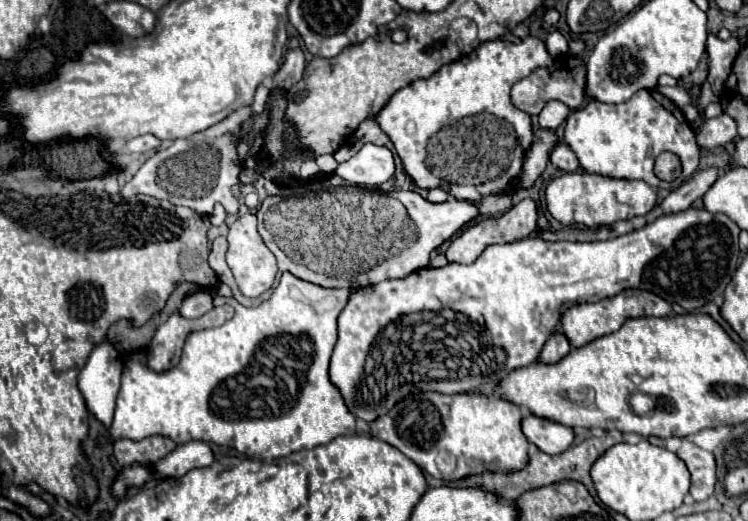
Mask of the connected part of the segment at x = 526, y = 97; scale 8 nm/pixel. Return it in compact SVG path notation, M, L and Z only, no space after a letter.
M562 57L558 61L554 61L552 67L546 69L536 69L532 75L520 79L518 83L514 83L512 87L512 103L528 113L528 115L538 115L542 111L542 107L550 101L550 99L560 99L562 103L566 103L570 109L578 109L586 95L584 95L584 81L586 81L586 65L580 57Z

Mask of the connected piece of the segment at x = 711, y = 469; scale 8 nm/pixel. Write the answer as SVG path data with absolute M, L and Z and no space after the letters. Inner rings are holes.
M682 439L682 447L676 451L676 455L686 463L686 467L690 471L692 499L694 501L708 499L714 493L714 483L716 483L716 461L714 461L712 453Z

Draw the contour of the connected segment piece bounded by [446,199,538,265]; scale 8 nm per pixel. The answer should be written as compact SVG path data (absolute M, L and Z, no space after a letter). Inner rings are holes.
M522 199L518 205L512 205L510 211L506 211L502 217L498 219L486 219L478 225L472 225L470 229L466 229L460 237L456 237L448 251L446 251L446 259L450 263L474 263L480 253L488 247L488 245L494 245L494 243L512 243L512 241L518 241L518 239L524 239L528 235L532 235L532 231L536 229L536 219L538 219L538 209L536 209L536 203L534 199Z

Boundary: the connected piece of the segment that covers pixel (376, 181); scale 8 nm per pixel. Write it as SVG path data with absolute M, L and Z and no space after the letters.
M366 143L354 157L340 163L336 175L360 187L376 187L392 179L394 155L388 147Z

